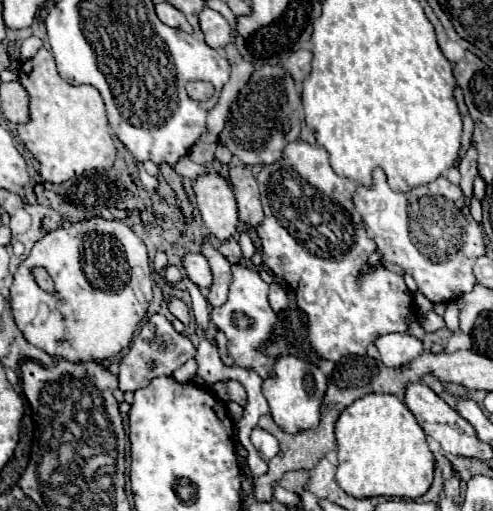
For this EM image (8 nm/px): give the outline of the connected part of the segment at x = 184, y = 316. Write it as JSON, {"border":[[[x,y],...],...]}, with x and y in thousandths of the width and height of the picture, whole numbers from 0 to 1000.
{"border":[[[347,583],[347,587],[343,587],[343,607],[347,607],[347,611],[351,611],[373,636],[383,634],[387,618],[383,618],[383,603],[375,599],[371,587],[363,587],[363,583]]]}

